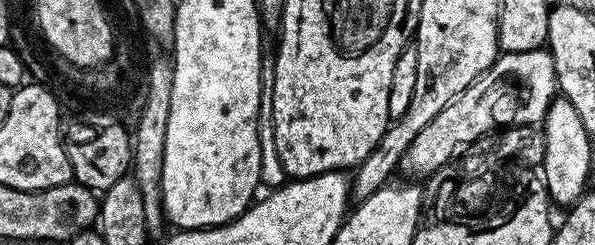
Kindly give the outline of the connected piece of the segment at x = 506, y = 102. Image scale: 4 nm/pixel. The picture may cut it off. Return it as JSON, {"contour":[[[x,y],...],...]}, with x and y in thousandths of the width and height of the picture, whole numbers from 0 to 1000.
{"contour":[[[904,196],[887,212],[845,212],[832,241],[832,265],[822,290],[798,322],[773,392],[761,400],[761,416],[755,416],[755,433],[748,433],[748,449],[741,449],[741,465],[734,465],[734,482],[728,482],[728,498],[721,498],[721,514],[714,514],[714,531],[708,531],[701,563],[694,563],[694,580],[687,580],[687,612],[681,612],[669,698],[679,702],[684,714],[679,722],[684,727],[729,722],[741,694],[741,678],[776,641],[783,624],[778,616],[790,588],[802,584],[810,555],[822,551],[824,559],[834,531],[855,522],[867,506],[911,510],[926,412],[934,388],[933,257],[924,208]]]}

